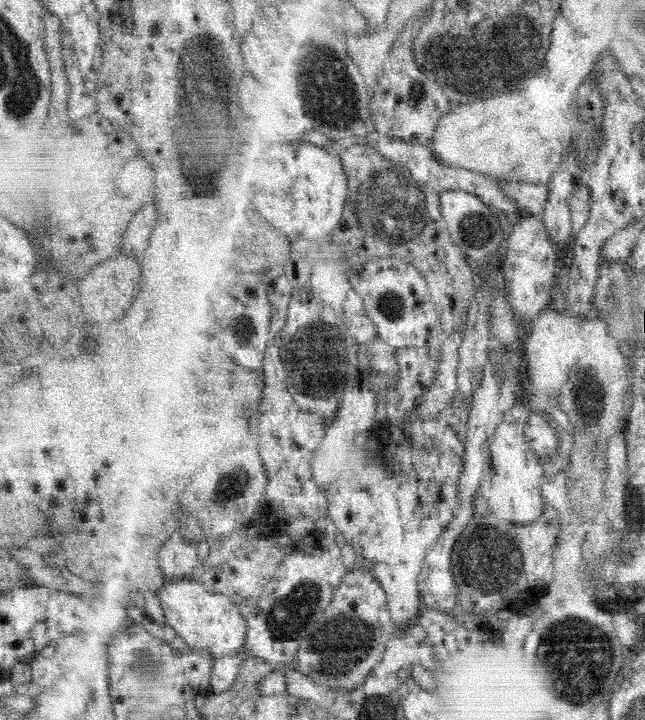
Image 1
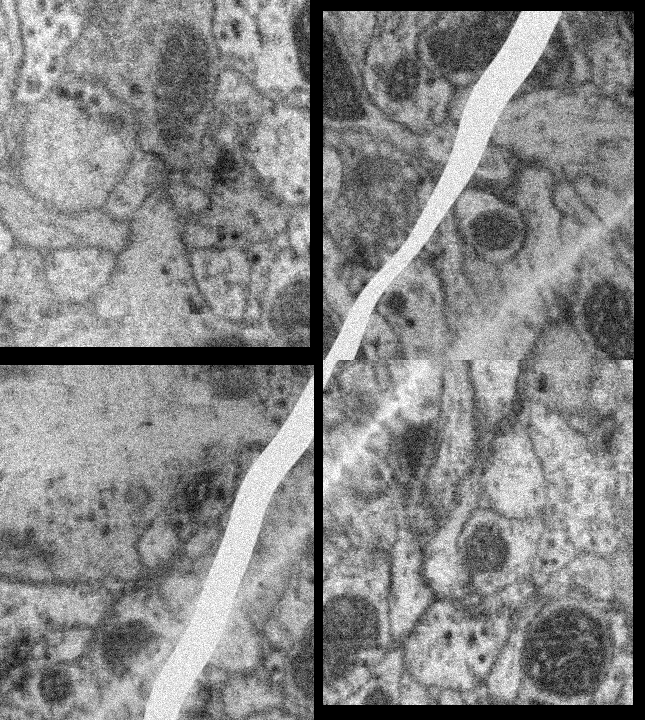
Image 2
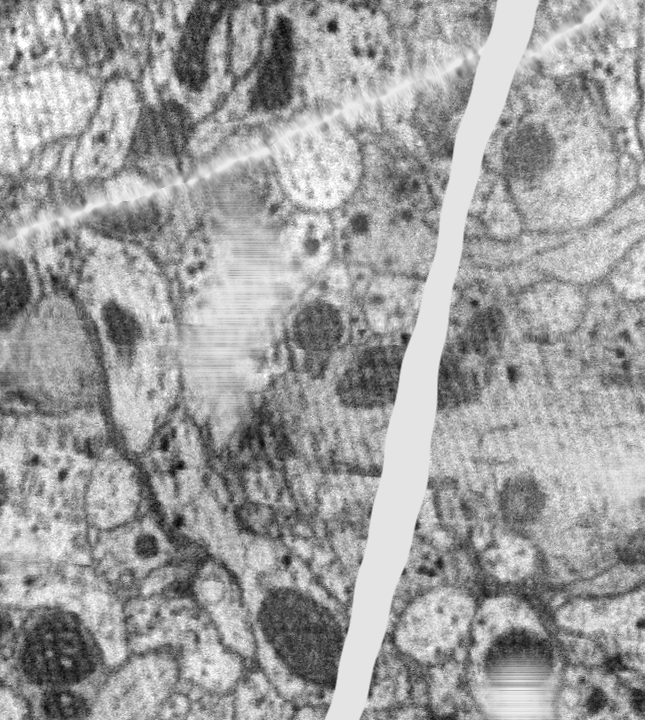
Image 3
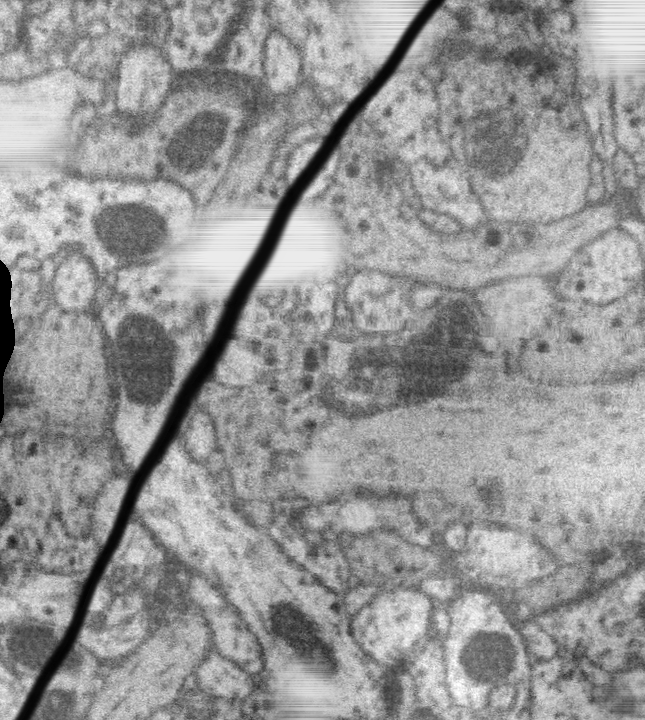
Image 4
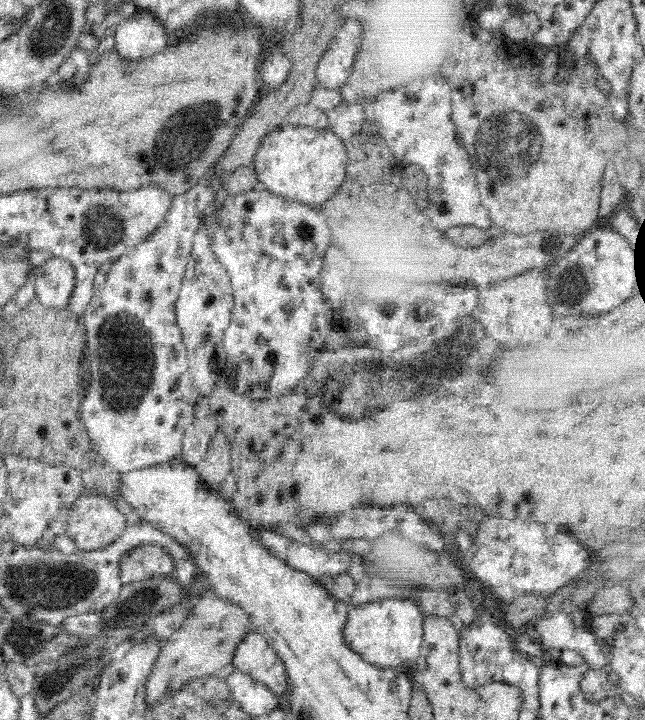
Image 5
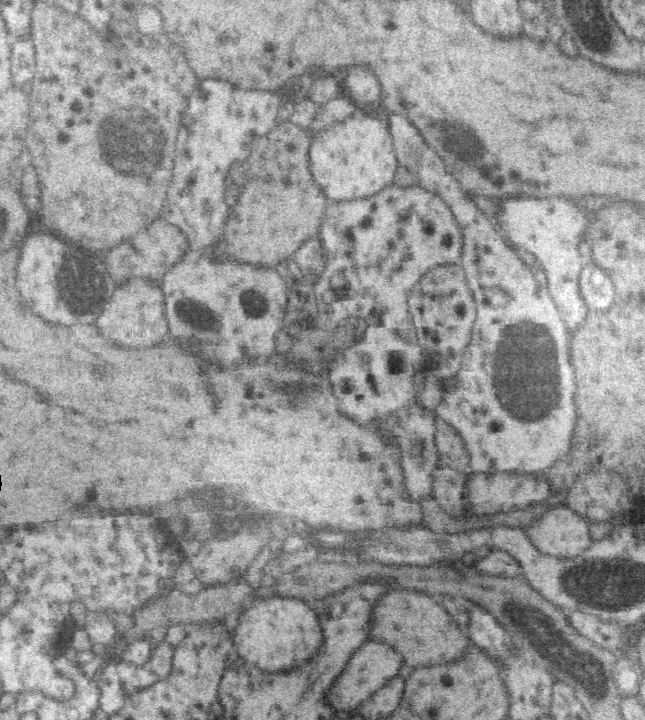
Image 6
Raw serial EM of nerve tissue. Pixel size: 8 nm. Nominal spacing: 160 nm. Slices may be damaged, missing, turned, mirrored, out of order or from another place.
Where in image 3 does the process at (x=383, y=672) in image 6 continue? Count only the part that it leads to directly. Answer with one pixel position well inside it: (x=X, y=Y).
(x=215, y=588)

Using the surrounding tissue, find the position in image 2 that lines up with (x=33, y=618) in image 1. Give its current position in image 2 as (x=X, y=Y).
(x=16, y=617)

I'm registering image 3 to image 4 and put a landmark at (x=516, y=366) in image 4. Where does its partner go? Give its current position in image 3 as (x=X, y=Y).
(x=544, y=370)

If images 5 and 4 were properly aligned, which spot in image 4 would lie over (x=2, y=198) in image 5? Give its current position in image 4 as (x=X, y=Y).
(x=10, y=203)

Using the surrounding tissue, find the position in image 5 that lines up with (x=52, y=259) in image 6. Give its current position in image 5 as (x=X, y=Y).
(x=592, y=259)

